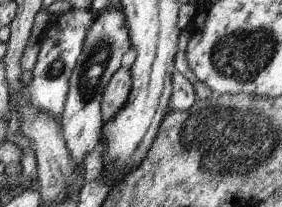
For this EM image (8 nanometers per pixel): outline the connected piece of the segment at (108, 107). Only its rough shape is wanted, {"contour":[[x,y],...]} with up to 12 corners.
{"contour":[[122,67],[106,87],[105,122],[119,115],[134,86],[132,68]]}

